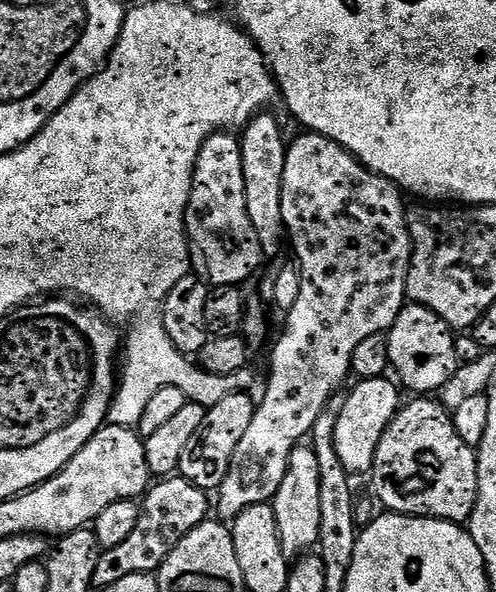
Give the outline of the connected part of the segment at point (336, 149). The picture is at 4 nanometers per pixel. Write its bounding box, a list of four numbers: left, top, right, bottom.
[214,131,412,522]

